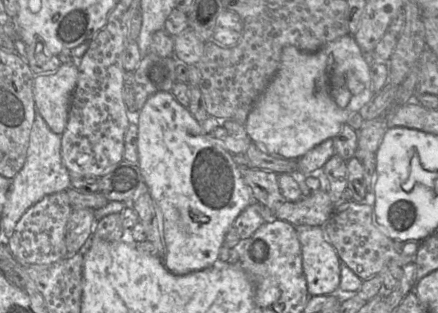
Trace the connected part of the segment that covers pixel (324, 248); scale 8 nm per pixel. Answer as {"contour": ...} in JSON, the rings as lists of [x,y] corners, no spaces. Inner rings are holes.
{"contour":[[[301,224],[297,229],[303,272],[310,296],[330,294],[340,285],[340,258],[322,226]]]}

